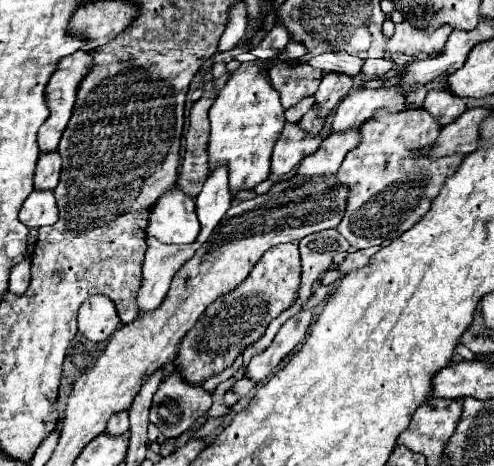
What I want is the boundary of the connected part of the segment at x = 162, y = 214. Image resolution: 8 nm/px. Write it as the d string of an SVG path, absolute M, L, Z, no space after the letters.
M174 184L166 194L158 198L150 212L150 224L148 224L148 236L156 236L160 242L166 244L188 244L196 240L196 234L200 232L200 222L196 218L196 198L188 196L178 184Z

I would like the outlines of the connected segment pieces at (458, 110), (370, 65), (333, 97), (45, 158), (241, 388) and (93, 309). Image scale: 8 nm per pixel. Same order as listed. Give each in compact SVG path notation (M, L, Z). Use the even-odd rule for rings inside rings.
M430 90L424 100L424 110L428 110L444 128L466 110L466 100L452 96L448 90Z
M376 58L376 60L366 60L362 66L362 74L366 78L382 78L386 72L394 68L394 62L390 58Z
M326 74L322 78L322 84L318 88L318 92L314 94L314 100L316 100L316 106L318 106L318 116L322 120L326 120L334 106L338 102L342 102L352 90L352 78L350 76L344 76L344 74Z
M50 152L50 154L42 154L36 166L36 174L34 174L34 188L36 190L54 190L58 186L58 176L60 176L60 154L58 152Z
M244 377L243 379L236 381L232 390L240 397L243 397L247 395L256 385L257 383L255 381Z
M98 294L80 306L78 312L78 332L92 342L108 340L120 328L120 318L116 306L110 298Z

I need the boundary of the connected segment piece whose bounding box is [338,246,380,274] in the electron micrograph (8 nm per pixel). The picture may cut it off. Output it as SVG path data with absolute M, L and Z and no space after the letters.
M373 246L366 248L366 250L356 250L356 252L350 252L346 256L346 260L338 266L340 274L350 274L354 270L360 270L364 264L368 264L368 260L380 250L380 246Z

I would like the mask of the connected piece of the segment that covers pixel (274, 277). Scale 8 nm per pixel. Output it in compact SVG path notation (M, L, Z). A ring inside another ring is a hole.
M278 244L264 252L260 262L248 274L248 278L236 286L232 292L216 298L204 314L198 318L194 328L182 338L176 354L176 370L184 374L186 382L204 384L210 376L220 374L234 360L244 354L248 346L258 342L268 324L278 318L284 310L288 310L296 298L300 288L300 254L298 244Z

